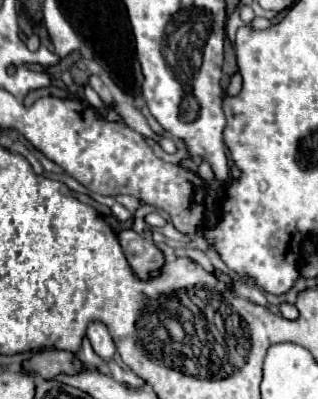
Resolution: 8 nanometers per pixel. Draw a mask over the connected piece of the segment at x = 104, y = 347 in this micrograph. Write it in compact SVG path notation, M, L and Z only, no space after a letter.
M91 323L89 329L87 329L87 339L93 347L93 351L103 357L105 361L111 361L113 355L115 355L115 345L113 345L113 339L109 335L109 331L105 329L105 325L101 323Z

